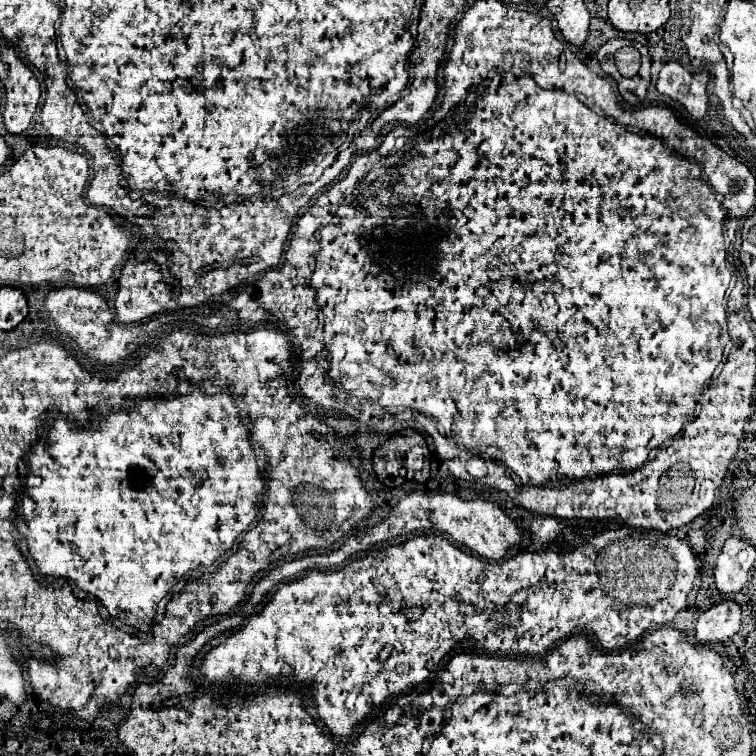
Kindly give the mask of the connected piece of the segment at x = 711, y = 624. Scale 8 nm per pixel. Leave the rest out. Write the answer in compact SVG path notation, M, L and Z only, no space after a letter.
M721 600L705 610L695 626L695 642L725 642L737 634L741 624L741 608L733 600Z

